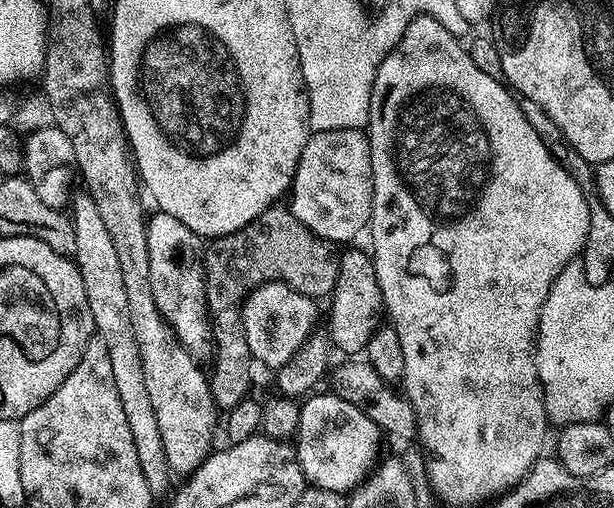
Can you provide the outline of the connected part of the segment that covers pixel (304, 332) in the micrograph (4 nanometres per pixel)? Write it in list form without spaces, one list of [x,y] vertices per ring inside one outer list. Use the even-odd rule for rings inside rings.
[[[264,281],[248,293],[241,305],[243,339],[249,346],[252,359],[278,370],[303,345],[314,331],[317,316],[316,301],[279,281]]]

